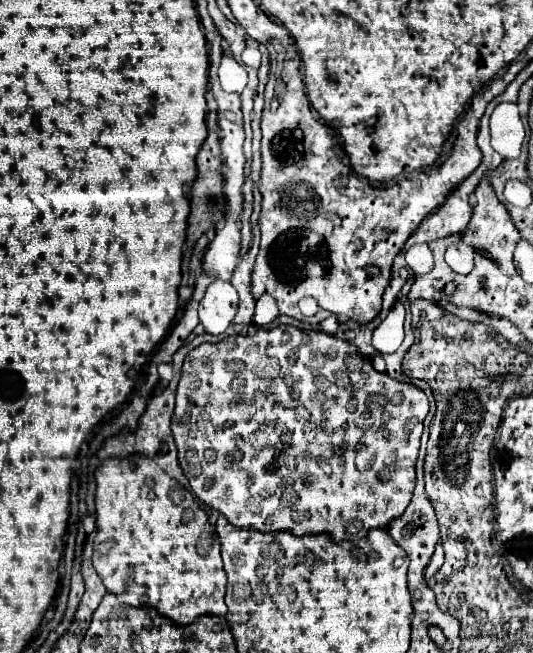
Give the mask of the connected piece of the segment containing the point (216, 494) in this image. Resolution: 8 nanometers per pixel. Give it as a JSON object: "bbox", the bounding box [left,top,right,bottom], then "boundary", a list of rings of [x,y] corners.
{"bbox":[172,324,428,540],"boundary":[[[280,324],[276,328],[258,328],[254,336],[226,336],[216,344],[200,344],[194,348],[182,366],[180,384],[176,390],[176,408],[172,416],[172,434],[178,446],[178,460],[192,492],[210,508],[222,512],[236,528],[256,528],[260,532],[290,530],[298,536],[328,532],[334,540],[360,540],[370,528],[386,528],[390,520],[402,516],[410,504],[414,490],[414,464],[418,458],[422,422],[428,414],[426,394],[406,382],[398,382],[384,372],[372,368],[370,358],[362,356],[350,342],[318,330],[300,330],[296,326]]]}

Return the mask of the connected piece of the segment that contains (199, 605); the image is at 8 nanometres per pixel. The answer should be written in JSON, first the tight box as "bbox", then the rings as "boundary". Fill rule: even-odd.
{"bbox":[92,454,226,624],"boundary":[[[134,454],[134,456],[126,456],[126,458],[110,458],[98,466],[98,470],[96,470],[96,538],[94,538],[92,562],[94,562],[94,568],[96,568],[98,576],[102,578],[108,592],[114,592],[122,602],[132,604],[132,606],[150,604],[150,606],[158,608],[160,614],[174,620],[176,624],[190,624],[202,614],[218,614],[218,616],[226,614],[226,604],[224,604],[226,572],[222,566],[220,540],[214,532],[214,526],[210,524],[208,514],[202,510],[202,506],[198,504],[194,494],[188,492],[186,488],[182,488],[182,484],[178,484],[174,478],[170,478],[162,468],[158,468],[154,458],[150,458],[150,456],[140,456],[140,454],[136,456]]]}

